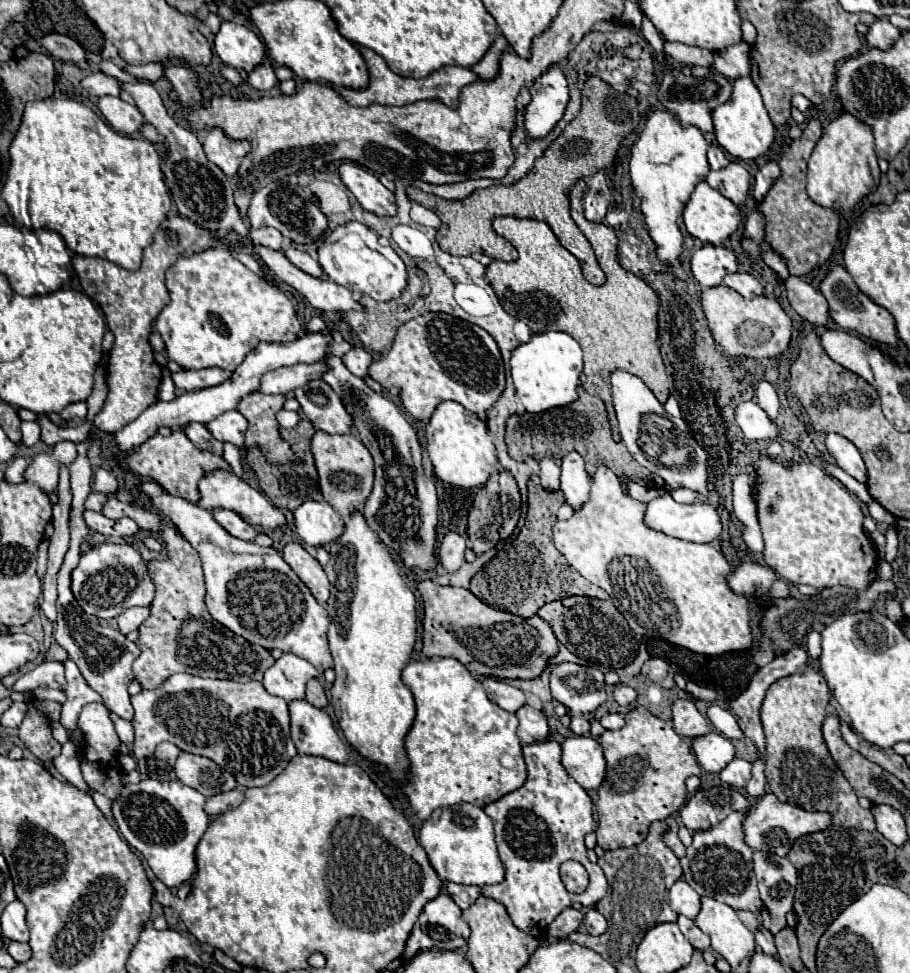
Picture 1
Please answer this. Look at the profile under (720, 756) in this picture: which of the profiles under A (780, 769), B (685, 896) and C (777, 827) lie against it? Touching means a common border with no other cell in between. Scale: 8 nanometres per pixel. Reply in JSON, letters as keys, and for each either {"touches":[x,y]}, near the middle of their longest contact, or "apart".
{"A":"apart","B":"apart","C":"apart"}

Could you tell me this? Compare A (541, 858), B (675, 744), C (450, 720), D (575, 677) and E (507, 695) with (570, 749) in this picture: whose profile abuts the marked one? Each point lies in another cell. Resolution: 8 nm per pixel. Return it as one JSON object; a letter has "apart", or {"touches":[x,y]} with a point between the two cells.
{"A":{"touches":[567,771]},"B":{"touches":[605,762]},"C":"apart","D":"apart","E":"apart"}

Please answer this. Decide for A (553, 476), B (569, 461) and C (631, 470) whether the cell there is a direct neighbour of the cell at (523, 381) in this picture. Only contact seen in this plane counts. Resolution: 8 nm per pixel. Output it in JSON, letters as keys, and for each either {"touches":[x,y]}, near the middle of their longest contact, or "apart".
{"A":"apart","B":"apart","C":{"touches":[557,406]}}

